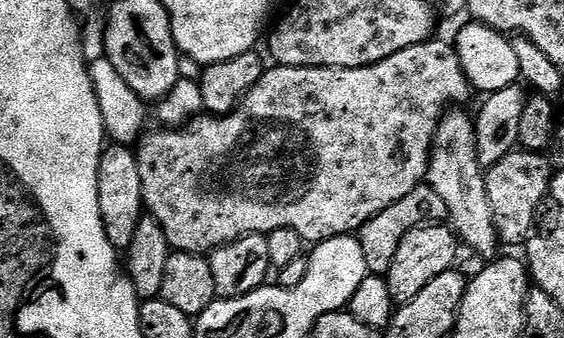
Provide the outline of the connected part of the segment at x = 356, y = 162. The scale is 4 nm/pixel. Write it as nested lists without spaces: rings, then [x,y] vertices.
[[[439,39],[431,41],[423,41],[414,47],[406,47],[406,51],[398,51],[398,55],[390,55],[390,59],[382,59],[382,63],[374,63],[366,67],[354,67],[353,69],[335,69],[334,67],[290,67],[289,65],[276,65],[275,67],[265,68],[262,79],[258,79],[258,83],[254,83],[254,87],[250,87],[250,91],[245,97],[238,102],[236,109],[230,111],[224,117],[213,117],[211,115],[197,115],[190,121],[183,122],[179,127],[160,127],[164,129],[156,129],[153,133],[145,132],[143,136],[135,142],[134,152],[136,154],[136,162],[138,163],[138,175],[142,175],[142,199],[144,200],[144,208],[147,216],[152,217],[164,229],[164,234],[168,240],[169,246],[178,253],[199,253],[201,255],[211,254],[213,249],[220,249],[223,245],[229,245],[232,241],[242,239],[251,233],[269,234],[279,229],[289,229],[290,231],[298,231],[298,235],[305,243],[319,243],[330,239],[331,237],[346,237],[349,235],[359,234],[360,228],[370,219],[374,219],[374,215],[378,215],[382,211],[386,211],[386,207],[390,207],[394,203],[398,203],[398,199],[403,199],[405,195],[410,195],[410,191],[414,191],[419,185],[425,184],[428,176],[428,155],[432,150],[432,139],[434,131],[438,127],[442,114],[453,103],[464,103],[470,92],[470,84],[466,74],[464,74],[462,63],[459,61],[459,55],[451,44],[448,45]]]

